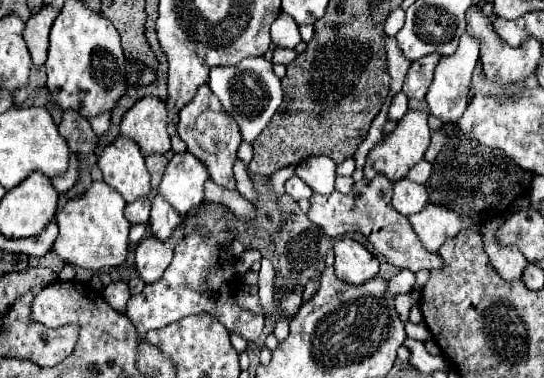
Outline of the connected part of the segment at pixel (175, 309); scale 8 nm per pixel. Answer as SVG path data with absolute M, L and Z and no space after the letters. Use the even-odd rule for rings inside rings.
M207 202L197 214L185 216L185 236L177 242L173 250L173 260L161 280L145 286L141 294L131 296L131 300L127 302L127 316L137 332L141 332L141 336L145 336L145 332L149 330L163 328L193 314L209 314L217 318L223 326L227 326L229 332L239 334L241 338L251 342L261 336L265 318L241 308L235 300L237 292L243 286L243 280L235 272L237 260L229 252L235 240L235 228L231 228L231 218L227 214L229 210L225 204ZM201 228L205 228L207 234L199 232Z

